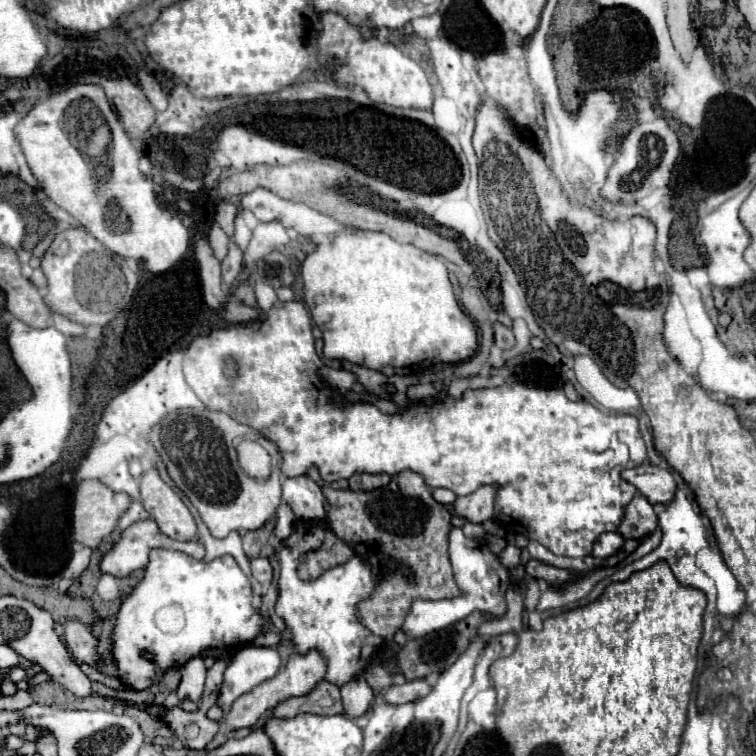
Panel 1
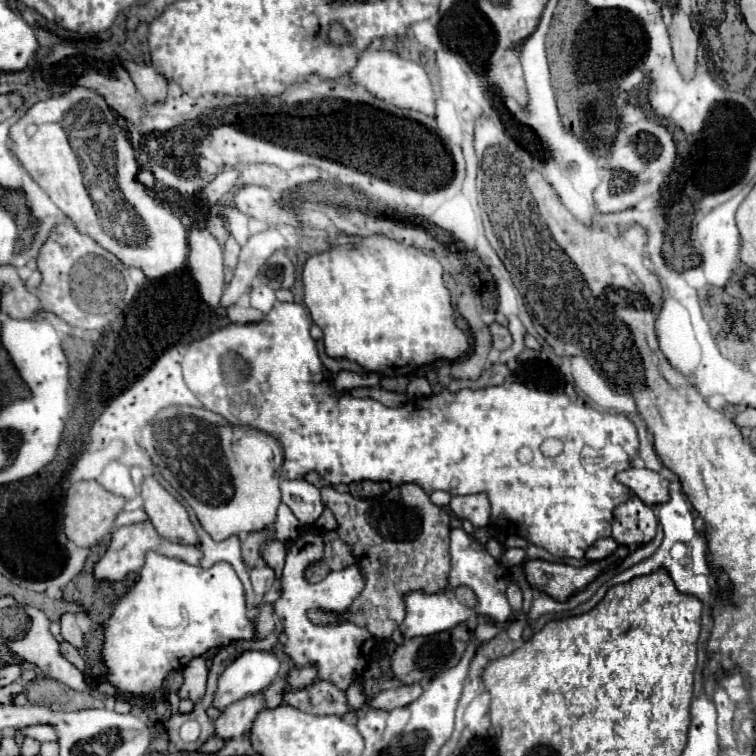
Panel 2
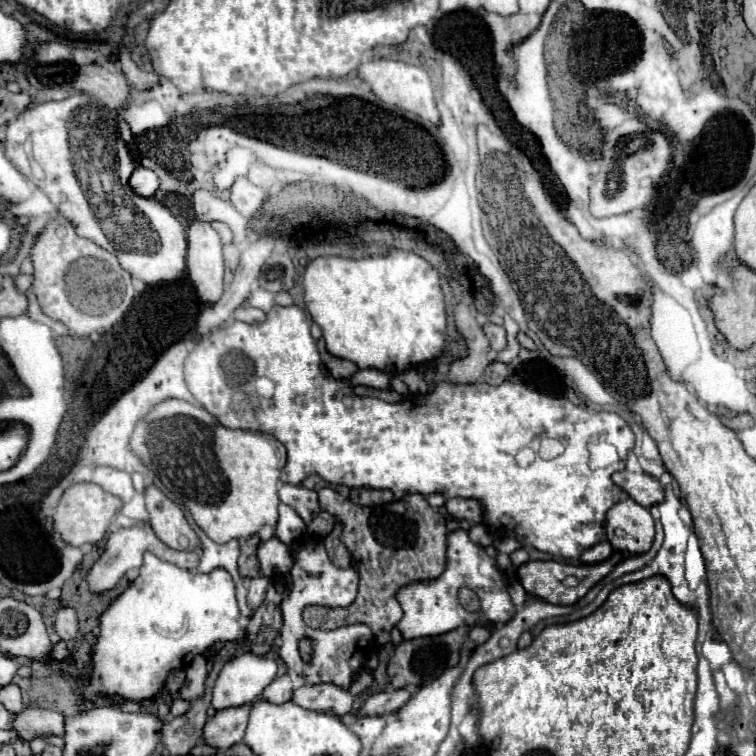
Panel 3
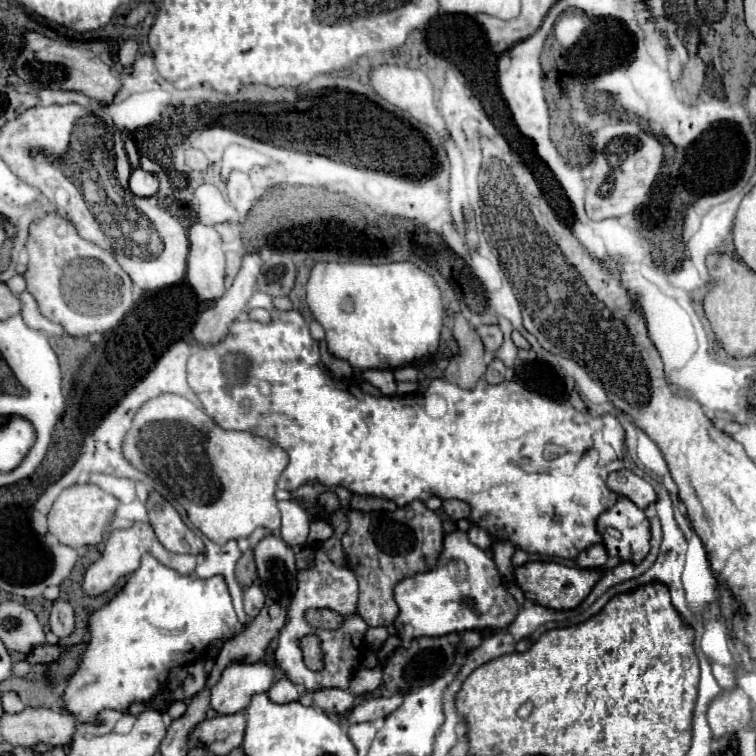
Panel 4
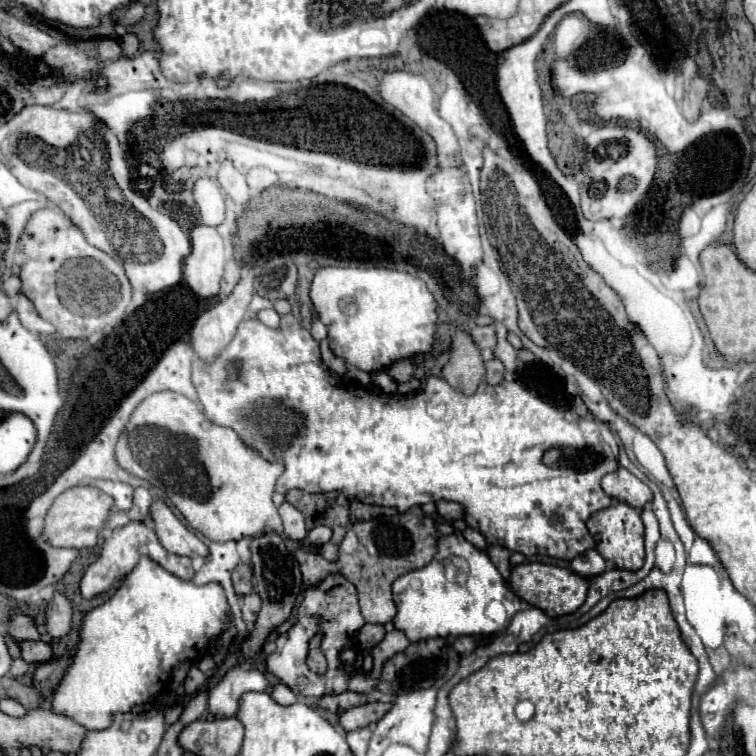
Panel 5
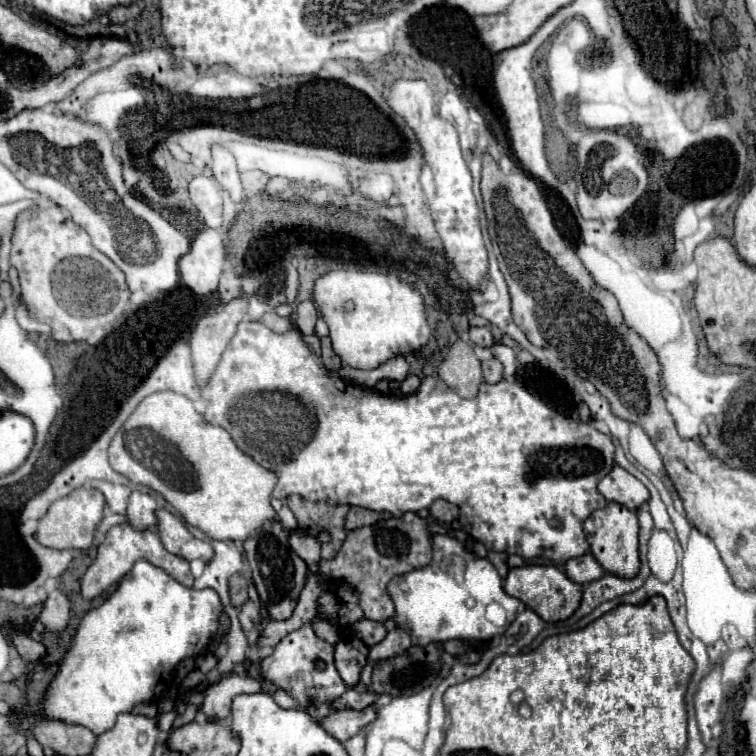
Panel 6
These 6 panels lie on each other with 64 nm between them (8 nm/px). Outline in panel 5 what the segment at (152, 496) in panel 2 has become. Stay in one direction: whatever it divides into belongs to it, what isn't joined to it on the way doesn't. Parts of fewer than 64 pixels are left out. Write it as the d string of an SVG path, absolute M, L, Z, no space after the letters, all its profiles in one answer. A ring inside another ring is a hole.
M162 500L152 502L150 518L154 522L154 530L160 544L168 552L190 558L208 556L208 546L200 538L196 538L194 532L188 530Z

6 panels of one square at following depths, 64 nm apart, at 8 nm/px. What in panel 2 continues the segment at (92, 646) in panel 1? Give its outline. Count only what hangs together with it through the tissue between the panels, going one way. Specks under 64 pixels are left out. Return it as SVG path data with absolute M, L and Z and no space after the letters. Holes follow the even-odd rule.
M64 614L62 620L60 620L60 626L62 626L62 636L64 636L64 640L70 642L72 646L76 646L78 650L84 650L86 638L84 638L80 626L76 624L76 616L74 616L74 614Z

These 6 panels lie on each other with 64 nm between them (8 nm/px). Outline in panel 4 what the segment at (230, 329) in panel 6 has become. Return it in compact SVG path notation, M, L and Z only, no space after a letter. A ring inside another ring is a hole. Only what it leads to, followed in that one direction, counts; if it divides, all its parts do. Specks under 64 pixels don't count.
M246 252L242 266L234 278L234 284L224 292L214 306L206 308L192 334L198 344L216 344L226 338L230 324L248 310L248 300L256 288L256 276L260 274L262 258L260 252Z

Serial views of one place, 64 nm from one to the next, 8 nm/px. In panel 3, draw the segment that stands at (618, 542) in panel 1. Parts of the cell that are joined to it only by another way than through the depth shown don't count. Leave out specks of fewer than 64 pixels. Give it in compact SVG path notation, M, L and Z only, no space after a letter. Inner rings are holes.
M604 540L604 542L594 544L592 548L584 550L584 554L582 554L580 560L582 560L584 564L596 564L596 562L604 562L604 560L608 560L608 558L612 556L612 552L614 552L612 544L610 544L608 540Z

